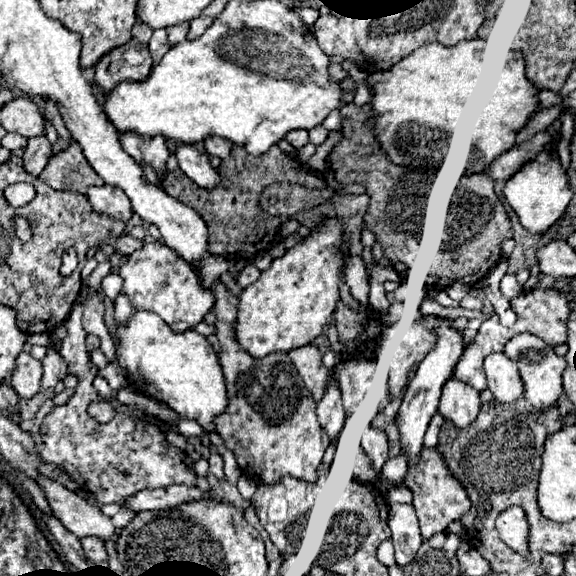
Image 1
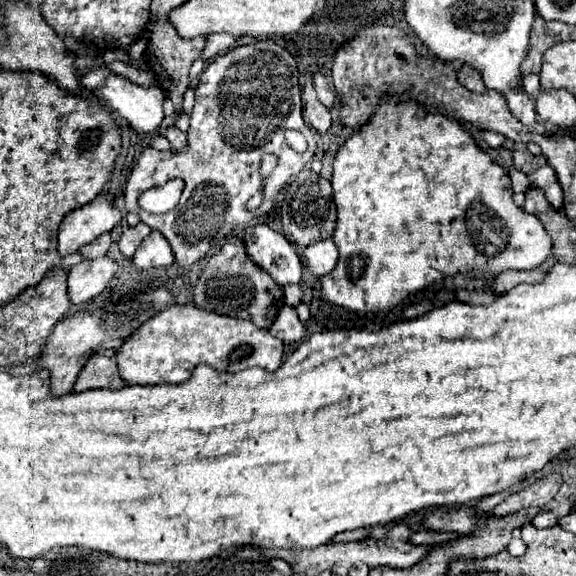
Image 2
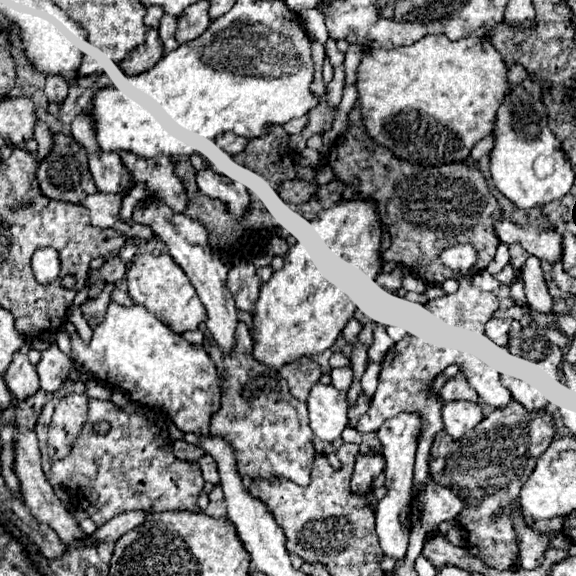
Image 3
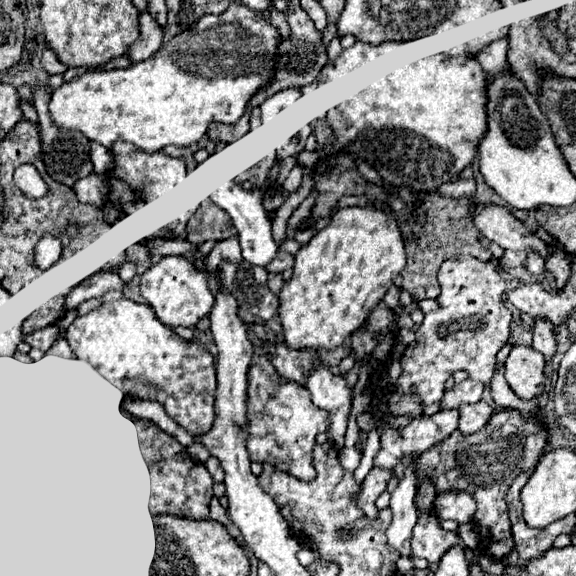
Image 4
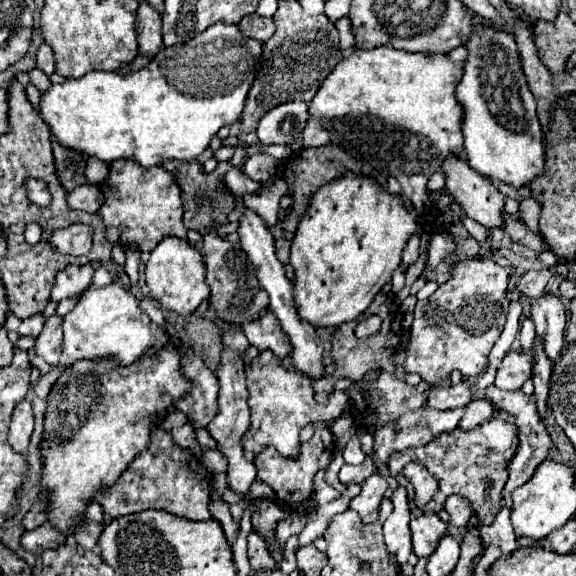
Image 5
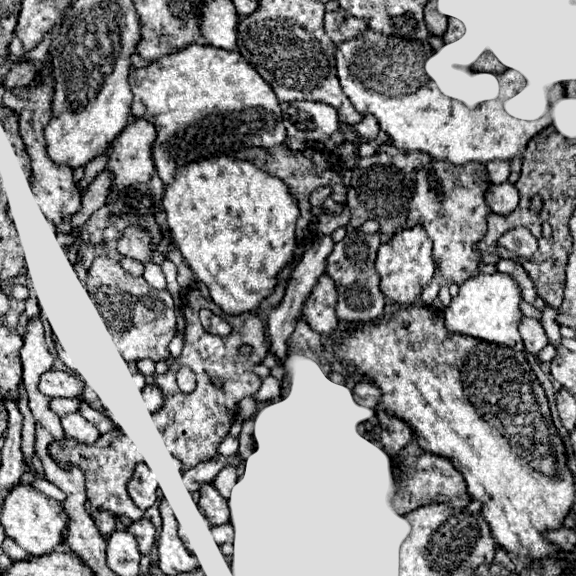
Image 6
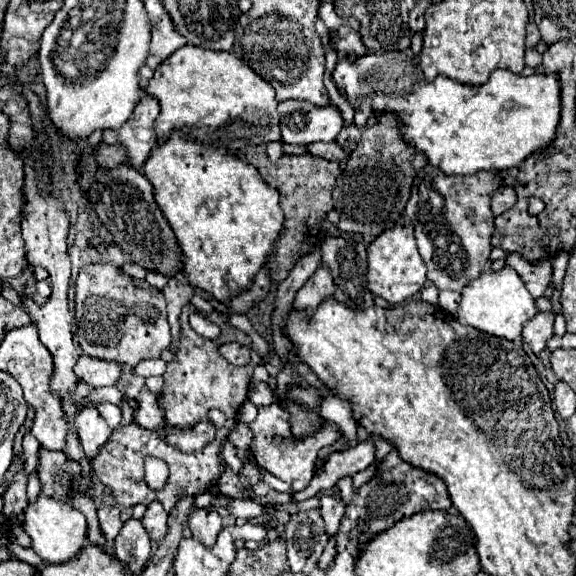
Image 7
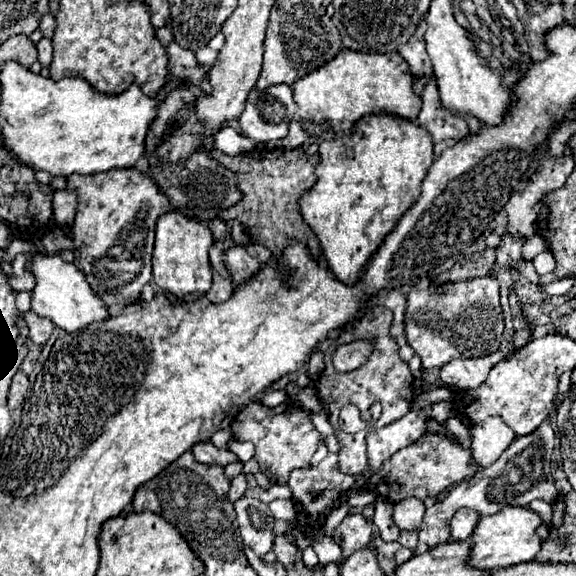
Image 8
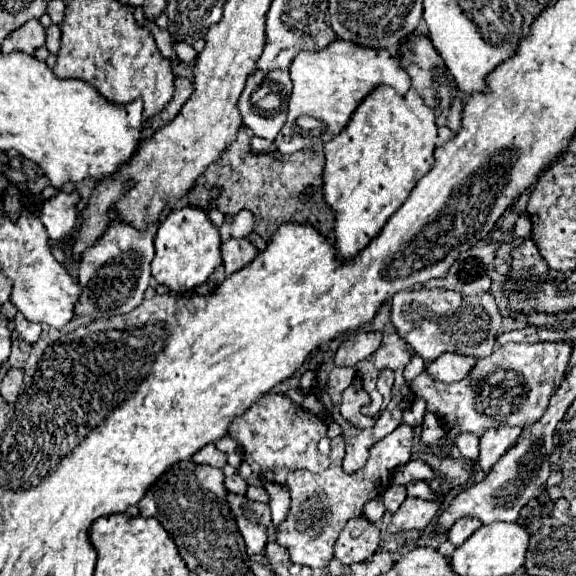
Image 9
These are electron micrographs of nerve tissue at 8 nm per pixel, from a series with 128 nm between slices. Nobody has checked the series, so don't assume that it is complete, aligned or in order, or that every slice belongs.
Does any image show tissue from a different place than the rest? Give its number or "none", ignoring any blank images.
2

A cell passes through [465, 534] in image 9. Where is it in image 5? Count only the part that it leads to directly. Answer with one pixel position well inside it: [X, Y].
[459, 507]

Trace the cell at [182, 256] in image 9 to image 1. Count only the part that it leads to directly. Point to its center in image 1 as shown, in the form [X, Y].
[158, 280]

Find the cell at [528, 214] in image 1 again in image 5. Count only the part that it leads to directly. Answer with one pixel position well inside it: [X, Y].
[503, 141]

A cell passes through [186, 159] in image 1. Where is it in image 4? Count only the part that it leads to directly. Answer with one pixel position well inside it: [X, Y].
[250, 219]

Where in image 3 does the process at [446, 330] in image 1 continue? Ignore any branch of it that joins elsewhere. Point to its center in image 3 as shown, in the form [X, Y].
[400, 434]

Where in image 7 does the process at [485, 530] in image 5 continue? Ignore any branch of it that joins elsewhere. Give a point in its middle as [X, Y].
[22, 357]

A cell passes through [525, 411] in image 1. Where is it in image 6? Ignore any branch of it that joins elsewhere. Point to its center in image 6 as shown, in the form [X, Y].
[190, 427]

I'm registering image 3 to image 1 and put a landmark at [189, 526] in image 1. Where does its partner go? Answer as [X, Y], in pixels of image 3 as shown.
[179, 535]

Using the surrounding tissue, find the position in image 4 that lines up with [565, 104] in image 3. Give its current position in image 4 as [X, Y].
[565, 117]

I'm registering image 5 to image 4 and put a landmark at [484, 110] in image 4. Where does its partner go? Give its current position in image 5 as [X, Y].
[480, 103]

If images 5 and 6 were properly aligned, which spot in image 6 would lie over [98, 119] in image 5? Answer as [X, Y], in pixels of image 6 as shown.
[488, 113]

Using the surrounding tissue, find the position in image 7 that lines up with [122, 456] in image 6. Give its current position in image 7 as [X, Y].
[134, 450]

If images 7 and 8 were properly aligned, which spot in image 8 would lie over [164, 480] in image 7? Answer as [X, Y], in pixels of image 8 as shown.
[405, 478]

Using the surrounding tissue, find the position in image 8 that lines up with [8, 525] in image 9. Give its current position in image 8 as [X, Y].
[8, 532]

